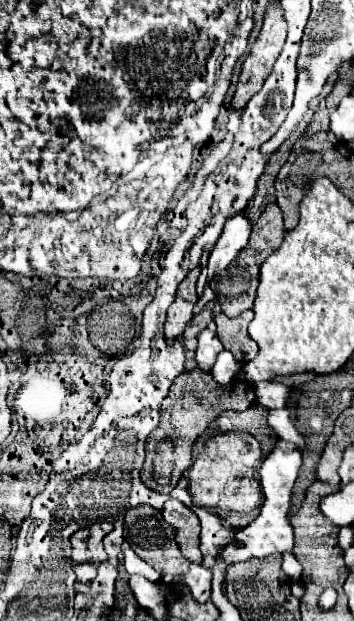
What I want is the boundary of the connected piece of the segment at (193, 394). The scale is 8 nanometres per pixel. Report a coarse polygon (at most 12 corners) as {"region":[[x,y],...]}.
{"region":[[183,372],[149,434],[141,480],[171,492],[195,438],[223,410],[255,402],[251,382],[223,388]]}

